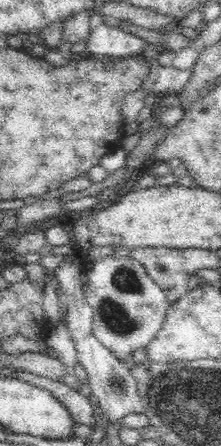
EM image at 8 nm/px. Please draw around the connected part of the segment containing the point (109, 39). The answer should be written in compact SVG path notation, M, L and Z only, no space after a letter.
M101 21L92 26L86 45L86 56L117 59L141 55L145 42L138 35L126 33Z

